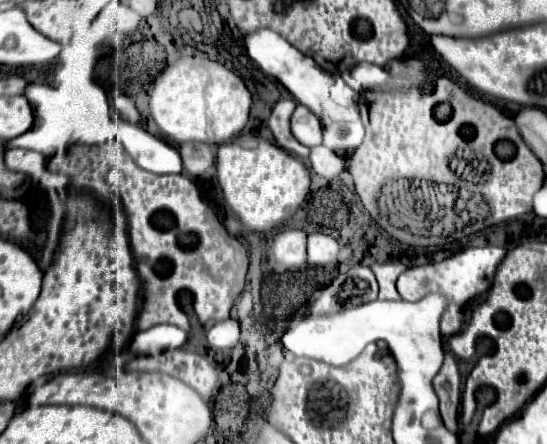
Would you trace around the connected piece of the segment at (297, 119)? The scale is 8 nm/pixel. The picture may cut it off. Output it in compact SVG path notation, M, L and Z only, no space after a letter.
M298 104L292 114L292 134L298 138L300 144L308 148L322 144L320 120L302 104Z

